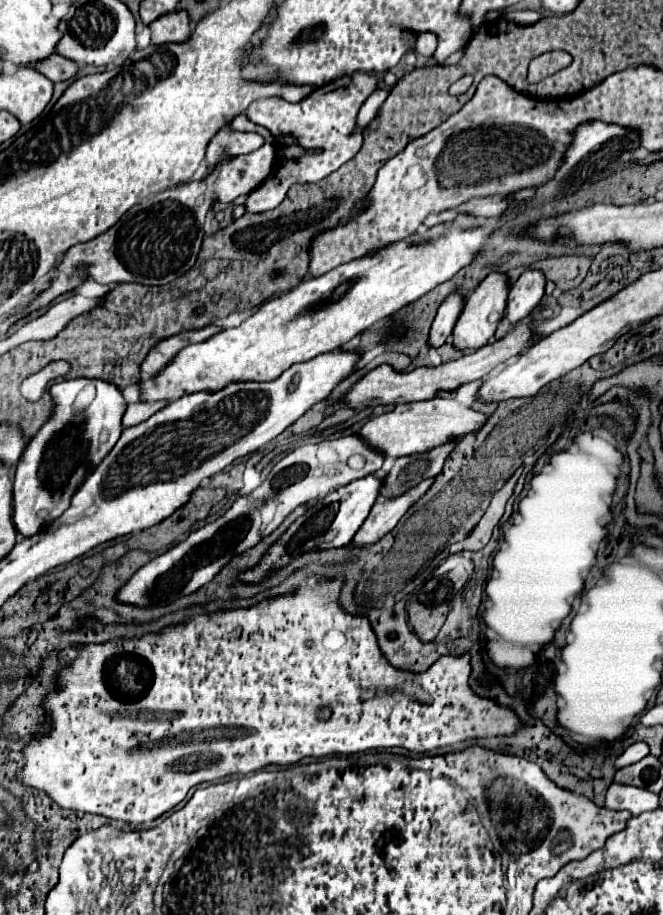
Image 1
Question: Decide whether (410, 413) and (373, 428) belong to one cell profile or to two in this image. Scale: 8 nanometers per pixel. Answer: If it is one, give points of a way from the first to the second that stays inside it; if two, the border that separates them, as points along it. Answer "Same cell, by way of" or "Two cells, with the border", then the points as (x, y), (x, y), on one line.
Same cell, by way of (391, 428)

